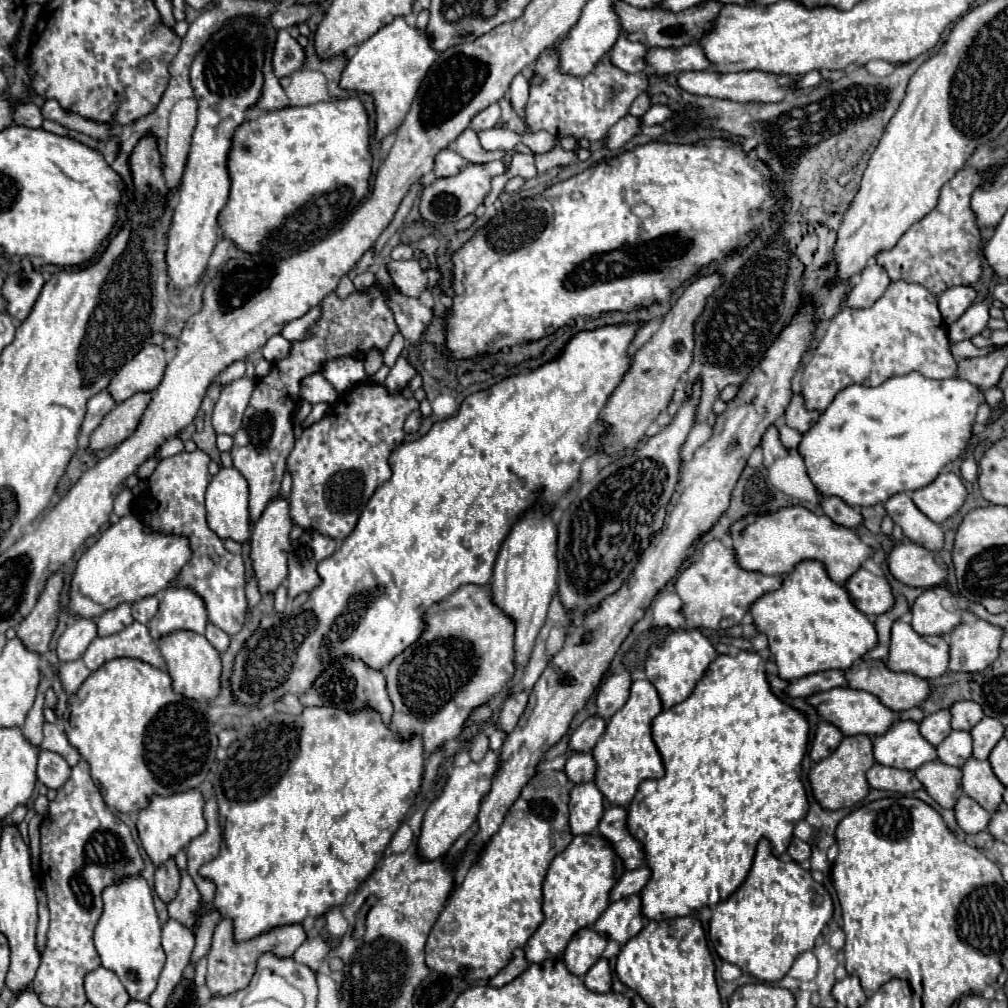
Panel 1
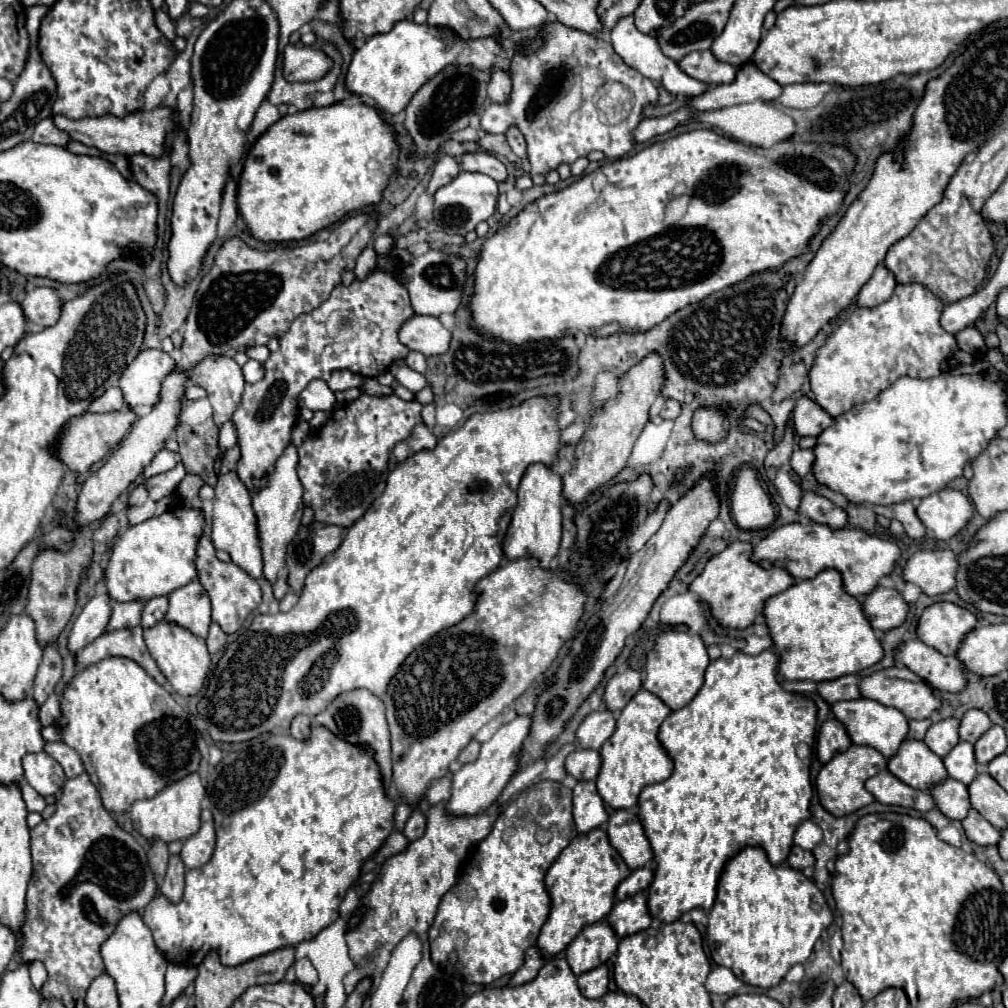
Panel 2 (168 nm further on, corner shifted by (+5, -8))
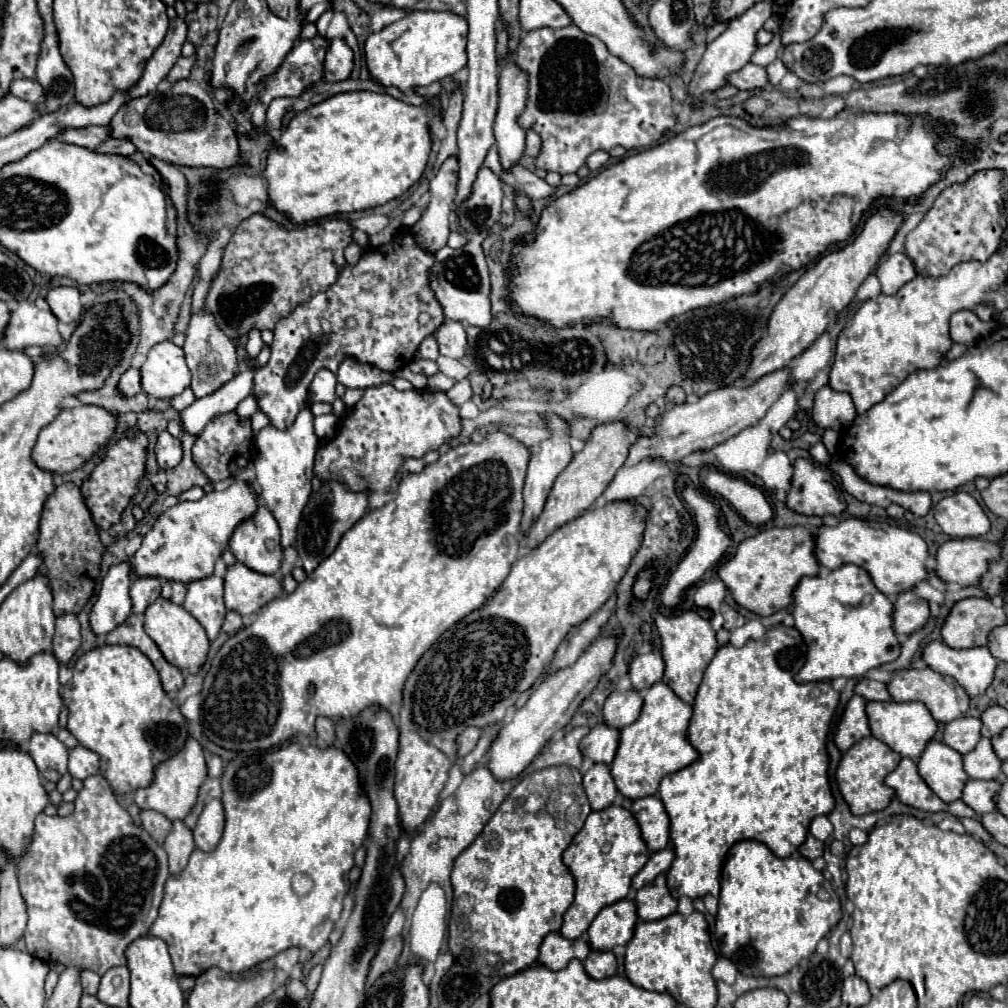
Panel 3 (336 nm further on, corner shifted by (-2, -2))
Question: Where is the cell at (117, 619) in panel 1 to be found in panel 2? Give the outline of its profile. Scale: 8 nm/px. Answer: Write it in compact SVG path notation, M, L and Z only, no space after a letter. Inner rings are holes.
M131 600L131 602L113 602L113 614L109 620L109 630L133 628L141 626L141 610L145 600Z

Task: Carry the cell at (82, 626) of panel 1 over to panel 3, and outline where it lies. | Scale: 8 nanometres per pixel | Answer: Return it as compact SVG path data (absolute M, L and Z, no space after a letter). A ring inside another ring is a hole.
M122 562L108 570L106 578L102 580L102 588L98 594L98 600L92 606L90 612L90 628L96 636L112 632L116 626L120 626L130 616L130 564Z

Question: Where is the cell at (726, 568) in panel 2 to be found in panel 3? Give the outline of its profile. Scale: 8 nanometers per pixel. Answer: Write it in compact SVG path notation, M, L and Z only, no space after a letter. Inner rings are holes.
M768 528L738 544L734 558L718 568L718 578L742 608L770 616L792 602L792 590L802 576L816 576L820 564L814 558L814 532L806 528Z

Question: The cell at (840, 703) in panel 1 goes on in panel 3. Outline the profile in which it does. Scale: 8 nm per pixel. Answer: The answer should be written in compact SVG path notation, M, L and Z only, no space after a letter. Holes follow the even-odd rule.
M892 700L866 702L866 716L868 716L872 736L888 744L900 756L908 756L912 760L916 760L922 754L924 746L932 740L936 732L936 720L930 716L926 706L920 702L892 702Z

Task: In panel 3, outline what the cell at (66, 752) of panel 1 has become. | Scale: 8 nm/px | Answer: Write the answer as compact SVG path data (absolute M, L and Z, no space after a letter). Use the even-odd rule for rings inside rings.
M78 744L70 750L68 772L70 772L70 776L80 778L80 780L84 780L92 774L98 774L100 772L100 758L96 756L96 752Z

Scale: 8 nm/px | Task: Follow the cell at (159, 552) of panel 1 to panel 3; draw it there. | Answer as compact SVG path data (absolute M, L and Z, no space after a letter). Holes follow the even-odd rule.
M234 480L224 492L204 494L196 502L174 504L142 536L142 546L130 560L132 576L176 580L182 584L210 576L218 556L228 546L232 530L252 512L256 512L256 492L244 480Z

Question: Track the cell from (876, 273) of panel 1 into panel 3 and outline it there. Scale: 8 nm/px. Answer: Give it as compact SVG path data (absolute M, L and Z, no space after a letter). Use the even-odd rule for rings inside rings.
M890 254L886 262L882 262L876 270L876 276L882 284L882 294L896 294L906 282L916 278L916 270L912 262L904 254Z

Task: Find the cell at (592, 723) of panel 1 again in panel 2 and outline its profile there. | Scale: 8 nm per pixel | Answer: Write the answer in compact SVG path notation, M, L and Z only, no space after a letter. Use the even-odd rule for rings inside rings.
M609 710L591 712L581 726L577 728L577 740L581 748L593 748L599 750L603 742L613 734L615 730L615 716Z

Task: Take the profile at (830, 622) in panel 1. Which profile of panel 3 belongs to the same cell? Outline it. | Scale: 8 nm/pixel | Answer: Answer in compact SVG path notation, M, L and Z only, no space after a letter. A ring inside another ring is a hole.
M854 564L802 578L792 590L794 628L808 646L806 664L794 676L796 682L834 678L862 678L868 670L892 662L900 644L892 630L892 600L876 590L868 572Z

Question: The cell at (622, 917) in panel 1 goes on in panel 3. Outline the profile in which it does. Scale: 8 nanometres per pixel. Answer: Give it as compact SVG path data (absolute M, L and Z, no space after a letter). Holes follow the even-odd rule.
M660 874L648 886L640 888L636 892L634 902L636 902L638 920L644 920L644 922L662 920L662 918L674 914L676 906L678 906L678 902L670 896L670 892L666 888L666 876L664 874Z

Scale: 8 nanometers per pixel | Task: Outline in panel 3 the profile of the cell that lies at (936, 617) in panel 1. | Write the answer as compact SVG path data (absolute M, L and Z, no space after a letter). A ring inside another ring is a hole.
M964 598L956 602L946 616L942 624L942 640L950 648L974 648L974 646L986 646L986 636L992 628L1006 624L1006 614L1002 608L996 608L988 598Z

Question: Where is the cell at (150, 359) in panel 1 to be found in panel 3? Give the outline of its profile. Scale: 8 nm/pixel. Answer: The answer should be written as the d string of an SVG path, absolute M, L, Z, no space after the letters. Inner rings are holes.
M166 340L156 344L140 368L142 390L152 398L172 398L190 386L190 372L182 348Z

